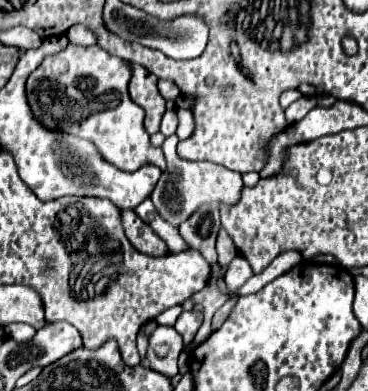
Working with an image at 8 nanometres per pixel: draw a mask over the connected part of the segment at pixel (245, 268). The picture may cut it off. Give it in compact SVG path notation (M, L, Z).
M238 255L238 257L234 257L232 263L228 265L228 271L226 271L224 281L226 281L226 287L228 287L232 293L236 293L236 289L242 287L250 277L252 277L252 269L250 269L248 261Z

